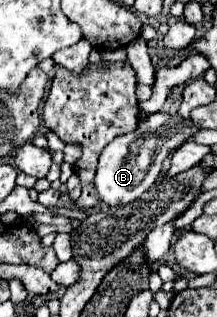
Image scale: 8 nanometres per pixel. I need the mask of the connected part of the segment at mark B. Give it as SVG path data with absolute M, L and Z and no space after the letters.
M151 113L145 121L137 125L135 131L119 135L113 139L99 157L99 167L95 175L95 187L109 207L127 205L139 199L157 179L165 157L171 151L177 151L189 137L193 137L199 127L191 119L183 119L179 113Z

